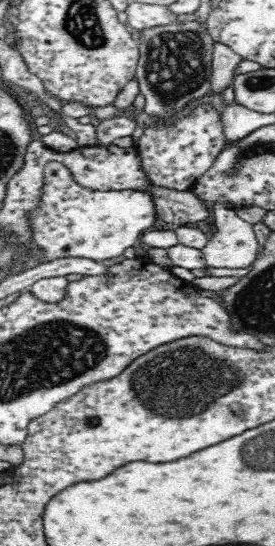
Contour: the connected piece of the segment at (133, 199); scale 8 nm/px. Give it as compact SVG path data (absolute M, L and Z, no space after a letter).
M53 160L44 165L43 178L45 189L41 195L41 209L33 211L29 218L33 226L33 238L44 253L44 264L67 259L111 262L123 254L127 247L140 243L140 236L158 217L148 191L131 188L93 193L93 190L85 189L73 180L71 170Z

